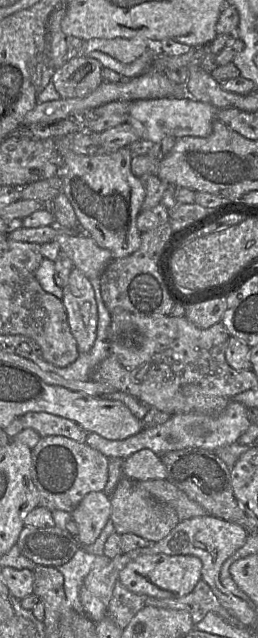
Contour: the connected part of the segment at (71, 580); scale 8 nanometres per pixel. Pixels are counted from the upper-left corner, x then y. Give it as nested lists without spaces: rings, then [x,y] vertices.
[[[80,547],[67,563],[56,567],[64,577],[65,596],[77,613],[85,615],[79,599],[79,590],[84,578],[93,570],[107,566],[109,562],[108,557],[90,554]]]

